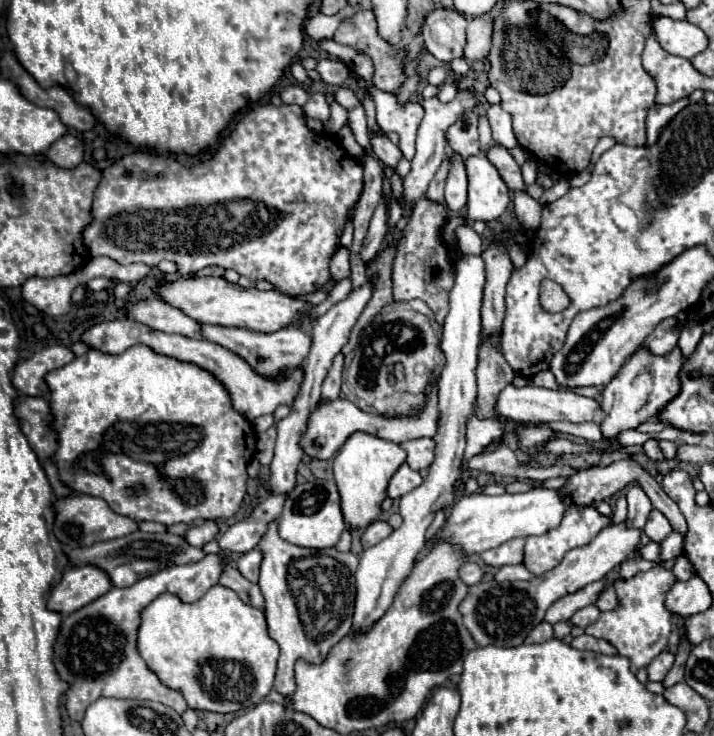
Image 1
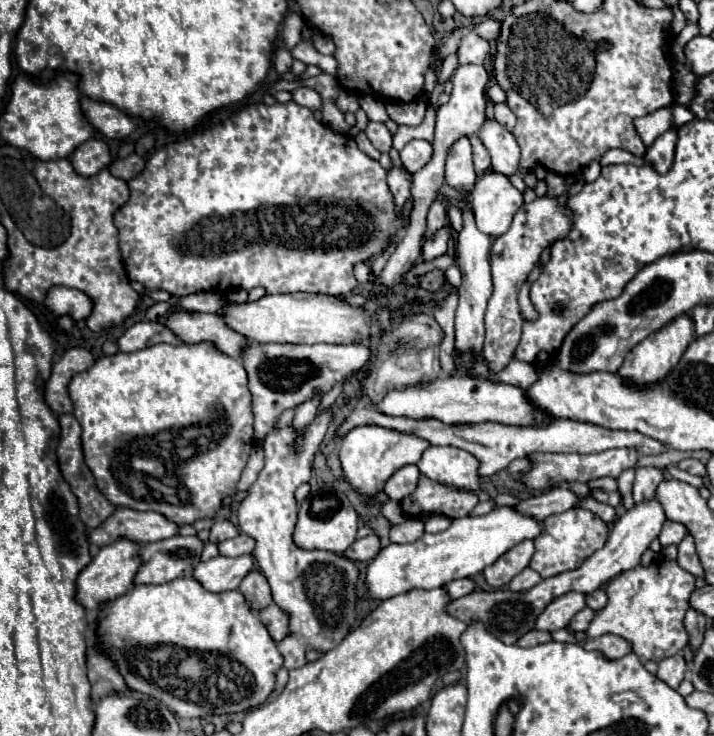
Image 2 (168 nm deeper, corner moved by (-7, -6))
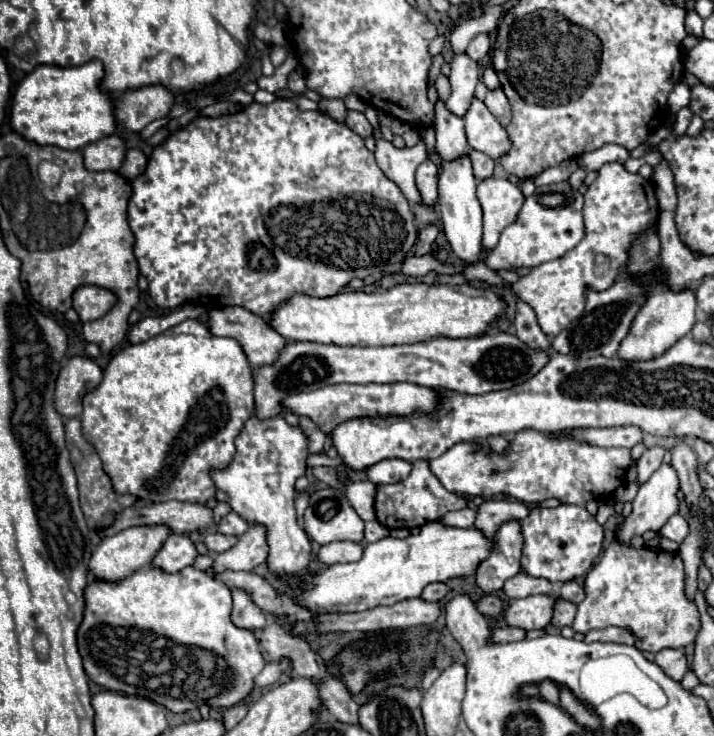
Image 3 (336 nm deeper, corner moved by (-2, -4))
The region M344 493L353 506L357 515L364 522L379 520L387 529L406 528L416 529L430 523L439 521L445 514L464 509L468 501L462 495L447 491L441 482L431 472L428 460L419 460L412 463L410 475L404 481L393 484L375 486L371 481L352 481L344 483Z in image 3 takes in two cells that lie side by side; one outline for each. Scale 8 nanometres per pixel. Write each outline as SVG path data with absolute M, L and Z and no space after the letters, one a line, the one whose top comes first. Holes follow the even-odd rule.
M419 460L412 463L410 475L404 481L393 484L376 486L374 509L376 520L385 525L387 529L406 528L416 529L430 523L439 521L445 514L464 509L468 501L462 495L447 491L441 482L431 472L428 460Z
M352 481L344 483L344 493L349 500L349 504L353 506L357 515L364 522L376 520L374 509L374 497L376 494L376 486L371 481Z

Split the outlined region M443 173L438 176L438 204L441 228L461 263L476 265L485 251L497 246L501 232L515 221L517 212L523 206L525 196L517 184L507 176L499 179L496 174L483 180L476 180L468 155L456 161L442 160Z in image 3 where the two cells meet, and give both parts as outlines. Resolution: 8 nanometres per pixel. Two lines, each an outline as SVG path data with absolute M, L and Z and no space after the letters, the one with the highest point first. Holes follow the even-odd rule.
M468 155L456 161L442 160L443 173L438 176L438 204L441 228L453 251L461 263L476 265L485 253L482 245L482 207L476 196L477 180Z
M498 175L477 181L476 196L482 207L482 245L485 251L497 246L501 232L515 221L517 212L520 211L525 199L517 184L513 184L507 176L499 179Z

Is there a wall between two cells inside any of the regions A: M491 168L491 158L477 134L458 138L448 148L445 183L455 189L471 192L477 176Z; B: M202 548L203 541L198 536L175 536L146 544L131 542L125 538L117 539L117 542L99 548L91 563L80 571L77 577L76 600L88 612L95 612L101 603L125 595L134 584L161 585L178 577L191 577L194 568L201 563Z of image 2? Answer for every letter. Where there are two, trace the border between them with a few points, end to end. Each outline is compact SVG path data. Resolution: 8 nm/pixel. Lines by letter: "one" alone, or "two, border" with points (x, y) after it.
A: two, border (469, 136), (472, 164), (477, 175)
B: two, border (141, 544), (140, 565), (133, 577), (134, 583)

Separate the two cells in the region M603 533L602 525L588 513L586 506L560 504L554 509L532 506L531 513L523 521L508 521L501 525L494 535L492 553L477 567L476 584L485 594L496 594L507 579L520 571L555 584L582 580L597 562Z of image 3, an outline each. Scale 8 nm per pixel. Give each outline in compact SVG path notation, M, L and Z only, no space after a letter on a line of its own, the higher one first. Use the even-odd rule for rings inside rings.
M560 504L554 509L532 506L520 526L524 537L522 571L555 584L584 579L596 564L604 541L602 525L588 513L586 506L575 504Z
M508 521L494 535L492 553L481 561L476 572L476 584L485 594L496 594L505 581L522 571L521 557L524 545L520 522Z

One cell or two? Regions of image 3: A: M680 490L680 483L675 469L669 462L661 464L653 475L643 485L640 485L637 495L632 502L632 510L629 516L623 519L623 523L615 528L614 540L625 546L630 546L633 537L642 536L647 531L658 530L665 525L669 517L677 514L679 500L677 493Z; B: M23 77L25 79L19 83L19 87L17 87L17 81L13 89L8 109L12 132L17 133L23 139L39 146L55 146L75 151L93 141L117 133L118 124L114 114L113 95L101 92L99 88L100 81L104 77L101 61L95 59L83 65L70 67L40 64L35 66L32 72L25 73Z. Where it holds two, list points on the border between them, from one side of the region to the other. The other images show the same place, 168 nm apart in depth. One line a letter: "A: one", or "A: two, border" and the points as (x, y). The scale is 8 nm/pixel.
A: one
B: one

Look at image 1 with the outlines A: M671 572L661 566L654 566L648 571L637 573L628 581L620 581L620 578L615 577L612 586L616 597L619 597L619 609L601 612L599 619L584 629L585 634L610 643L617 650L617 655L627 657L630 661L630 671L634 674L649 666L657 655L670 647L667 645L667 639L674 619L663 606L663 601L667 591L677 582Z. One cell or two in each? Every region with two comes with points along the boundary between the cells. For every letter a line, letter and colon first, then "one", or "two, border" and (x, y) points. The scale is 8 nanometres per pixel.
A: one

